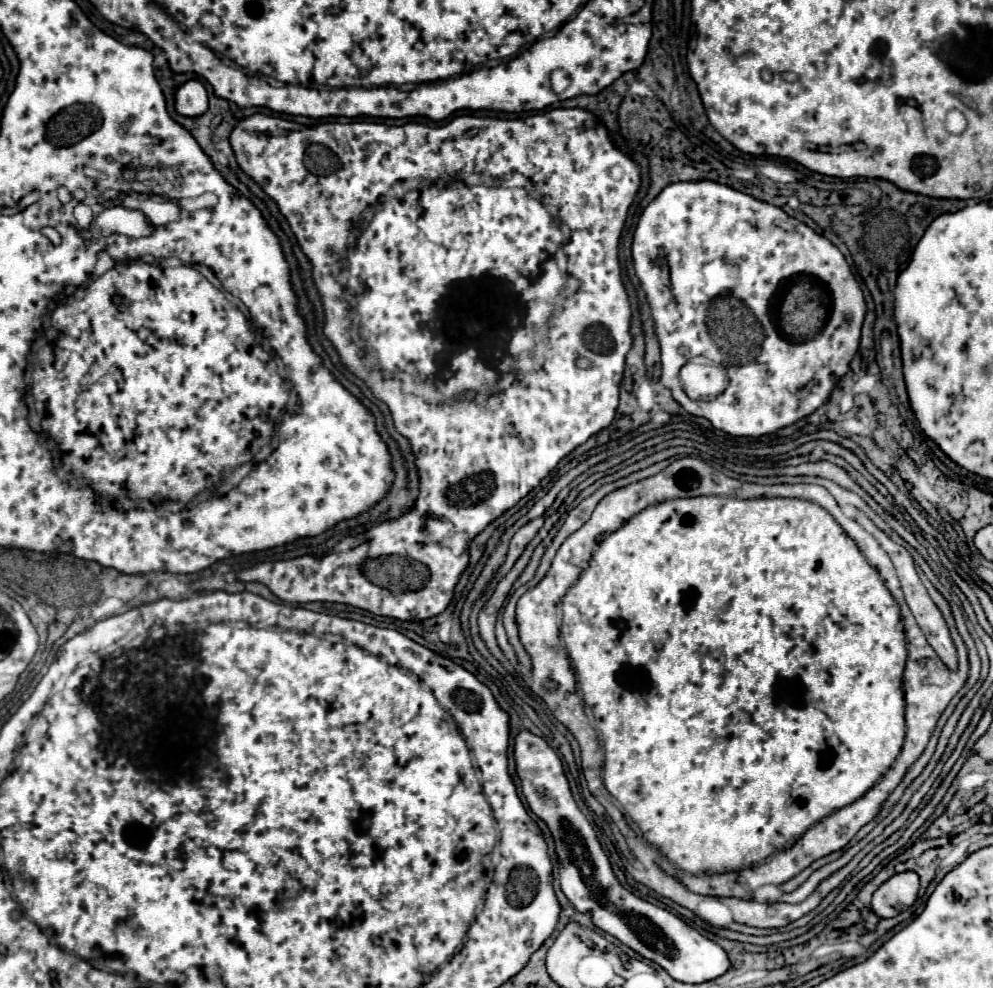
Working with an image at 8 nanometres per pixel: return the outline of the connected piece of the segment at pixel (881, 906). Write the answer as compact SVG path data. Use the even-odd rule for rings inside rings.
M904 871L890 877L872 897L872 909L880 917L896 917L904 913L918 897L920 877L914 871Z

